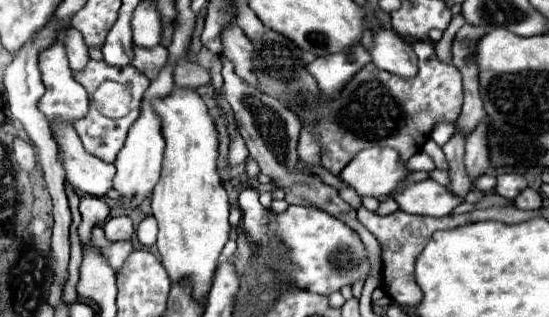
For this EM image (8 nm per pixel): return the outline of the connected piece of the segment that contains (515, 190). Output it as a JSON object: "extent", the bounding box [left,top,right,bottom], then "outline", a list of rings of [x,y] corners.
{"extent":[495,173,527,199],"outline":[[[505,173],[505,175],[497,175],[497,187],[495,191],[505,197],[505,199],[515,199],[523,189],[527,187],[527,181],[523,175],[517,173]]]}

